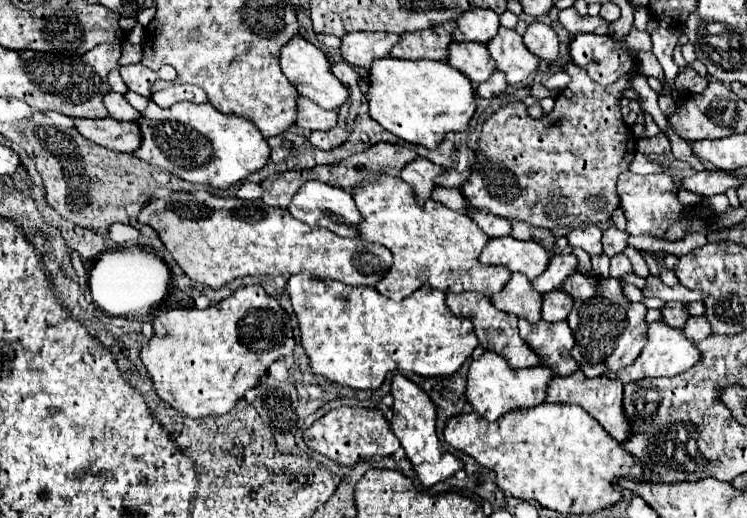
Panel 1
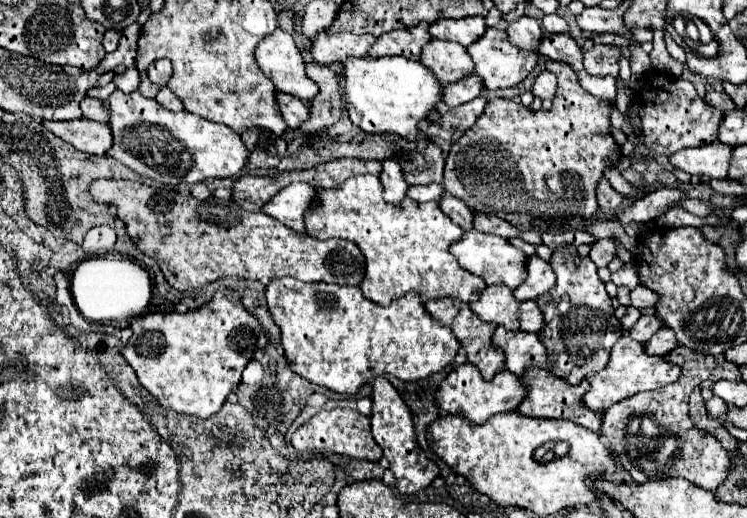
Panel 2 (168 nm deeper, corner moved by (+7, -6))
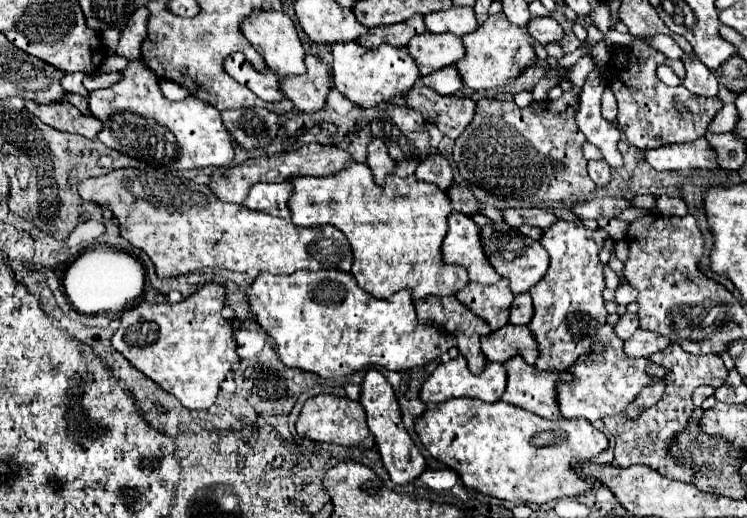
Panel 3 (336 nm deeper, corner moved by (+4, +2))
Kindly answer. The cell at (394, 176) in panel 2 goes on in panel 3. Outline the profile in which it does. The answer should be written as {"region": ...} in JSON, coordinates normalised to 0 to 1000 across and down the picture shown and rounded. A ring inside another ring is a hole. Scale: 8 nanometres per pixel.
{"region":[[[498,266],[495,270],[490,317],[498,328],[501,351],[509,355],[509,359],[514,359],[514,336],[527,332],[527,309],[519,301],[519,290],[517,290],[514,274],[509,274],[509,266]]]}

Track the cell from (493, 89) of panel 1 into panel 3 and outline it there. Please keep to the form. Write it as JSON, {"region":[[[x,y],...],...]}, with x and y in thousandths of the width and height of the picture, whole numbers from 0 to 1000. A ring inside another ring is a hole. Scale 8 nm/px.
{"region":[[[600,127],[594,135],[581,135],[576,143],[568,143],[568,147],[562,147],[562,154],[568,158],[568,166],[584,174],[592,185],[605,185],[605,181],[610,181],[618,170],[616,147],[608,135],[608,127]]]}

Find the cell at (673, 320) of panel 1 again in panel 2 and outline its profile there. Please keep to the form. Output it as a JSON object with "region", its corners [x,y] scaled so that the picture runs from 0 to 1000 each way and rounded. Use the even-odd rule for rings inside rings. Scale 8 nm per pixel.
{"region":[[[858,610],[853,618],[853,625],[842,637],[842,649],[853,653],[855,660],[866,660],[882,633],[888,633],[885,614],[880,614],[880,610]]]}

